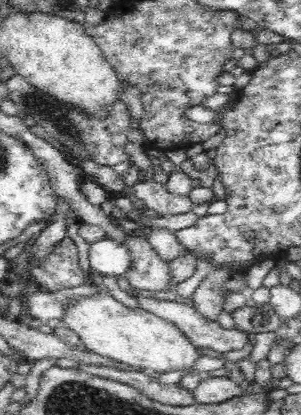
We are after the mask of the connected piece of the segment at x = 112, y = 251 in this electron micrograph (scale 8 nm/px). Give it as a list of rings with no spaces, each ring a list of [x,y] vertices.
[[[106,236],[90,245],[88,257],[93,273],[101,275],[122,276],[132,267],[132,256],[127,245]]]

